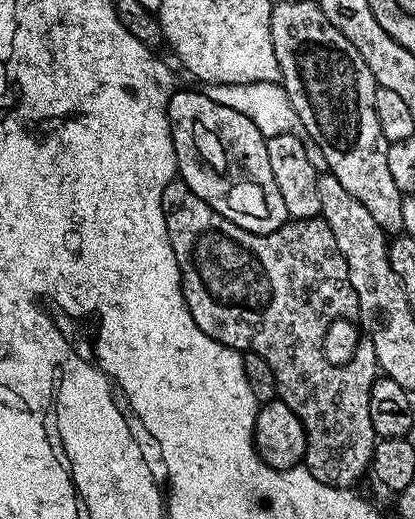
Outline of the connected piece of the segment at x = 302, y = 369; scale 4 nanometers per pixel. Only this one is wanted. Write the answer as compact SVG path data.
M178 179L170 181L165 187L165 191L161 195L161 207L165 215L167 238L173 247L173 255L179 264L183 298L193 315L193 323L197 323L197 327L201 331L205 331L205 335L209 335L209 339L217 339L217 343L227 345L231 349L261 355L261 359L265 359L265 363L269 363L269 367L273 367L273 379L275 380L275 391L278 400L286 403L289 411L293 411L293 415L297 415L297 419L301 419L301 427L305 427L307 446L305 447L303 461L305 462L305 468L309 471L309 475L313 475L313 479L317 479L317 483L325 483L328 489L350 490L355 487L355 484L363 476L365 478L368 476L371 467L371 456L375 450L377 440L373 431L373 419L369 419L369 391L371 390L369 383L374 383L375 381L361 379L361 383L359 383L359 399L357 399L359 407L357 407L355 405L355 356L350 351L327 353L327 348L331 345L330 339L327 338L327 332L330 331L331 325L337 324L338 321L352 321L352 323L355 323L359 320L359 304L357 303L357 295L349 283L347 261L343 257L343 253L337 251L337 239L333 239L333 231L329 231L329 223L325 223L322 216L317 216L311 217L308 221L288 220L286 225L282 225L280 229L272 233L245 231L241 227L237 227L237 223L225 219L225 215L213 211L213 207L209 207L209 203L205 203L205 199L197 199L197 195L193 195L193 191L189 186Z

